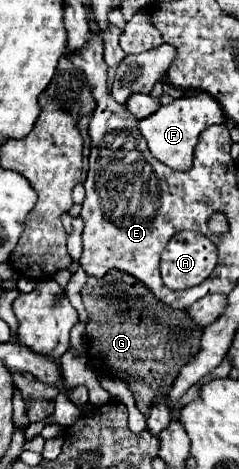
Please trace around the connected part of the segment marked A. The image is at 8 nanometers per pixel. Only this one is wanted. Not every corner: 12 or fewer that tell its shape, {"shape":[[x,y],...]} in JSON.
{"shape":[[183,231],[161,255],[169,289],[199,285],[217,263],[217,247]]}

